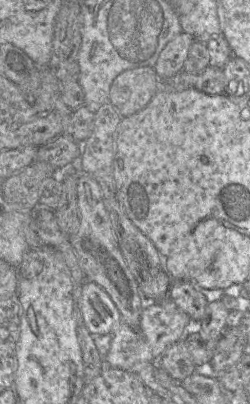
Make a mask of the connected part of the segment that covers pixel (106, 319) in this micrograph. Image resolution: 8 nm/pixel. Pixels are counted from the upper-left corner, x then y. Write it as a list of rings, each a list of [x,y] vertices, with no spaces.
[[[91,281],[81,286],[79,309],[90,334],[112,334],[121,325],[121,315],[107,292]]]

